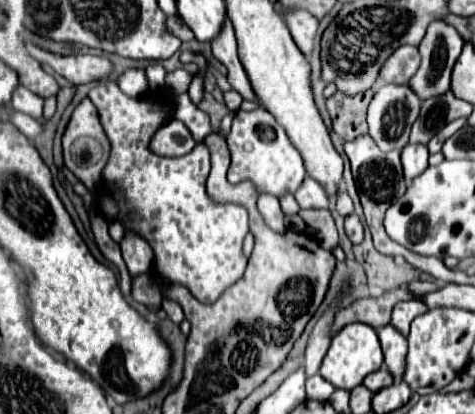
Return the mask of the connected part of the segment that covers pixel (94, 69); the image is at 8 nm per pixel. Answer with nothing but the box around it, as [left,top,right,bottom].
[26,45,112,85]

